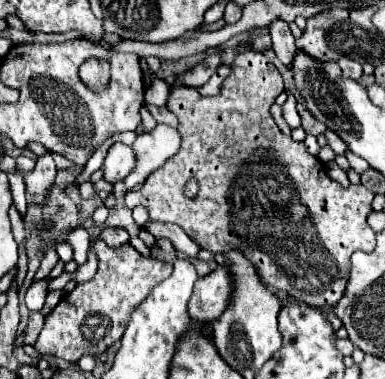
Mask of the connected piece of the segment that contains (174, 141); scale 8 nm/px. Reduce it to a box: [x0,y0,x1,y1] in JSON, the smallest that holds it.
[123,124,181,192]

